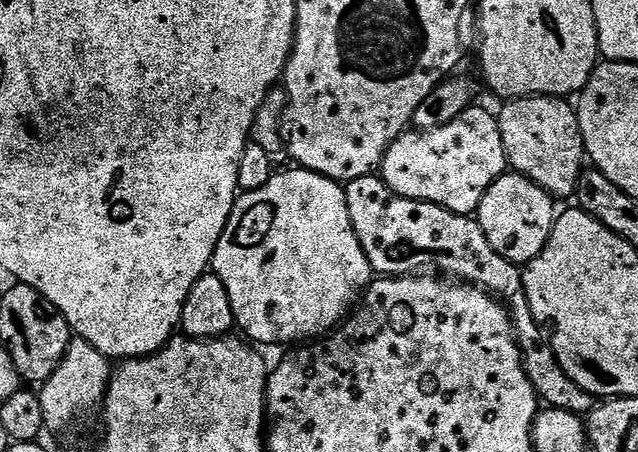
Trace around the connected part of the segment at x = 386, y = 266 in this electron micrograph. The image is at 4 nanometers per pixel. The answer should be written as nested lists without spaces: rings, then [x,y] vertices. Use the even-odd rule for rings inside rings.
[[[373,174],[344,183],[344,187],[347,196],[347,212],[351,212],[351,228],[355,228],[355,236],[359,236],[359,244],[363,244],[363,252],[371,264],[374,275],[417,276],[428,271],[425,269],[430,266],[433,270],[442,270],[445,273],[442,275],[452,276],[462,283],[476,286],[478,290],[496,296],[507,307],[509,317],[513,320],[513,332],[521,347],[521,360],[525,363],[525,371],[535,388],[538,399],[546,407],[554,410],[566,410],[582,416],[588,415],[595,405],[594,395],[579,388],[579,384],[572,382],[561,371],[559,360],[553,354],[552,345],[547,341],[542,327],[537,325],[535,316],[529,307],[529,301],[525,295],[525,275],[522,267],[503,260],[503,256],[499,256],[499,252],[495,252],[495,248],[491,248],[476,217],[456,214],[430,202],[420,202],[399,196],[395,192],[391,192],[389,185],[380,176]]]

